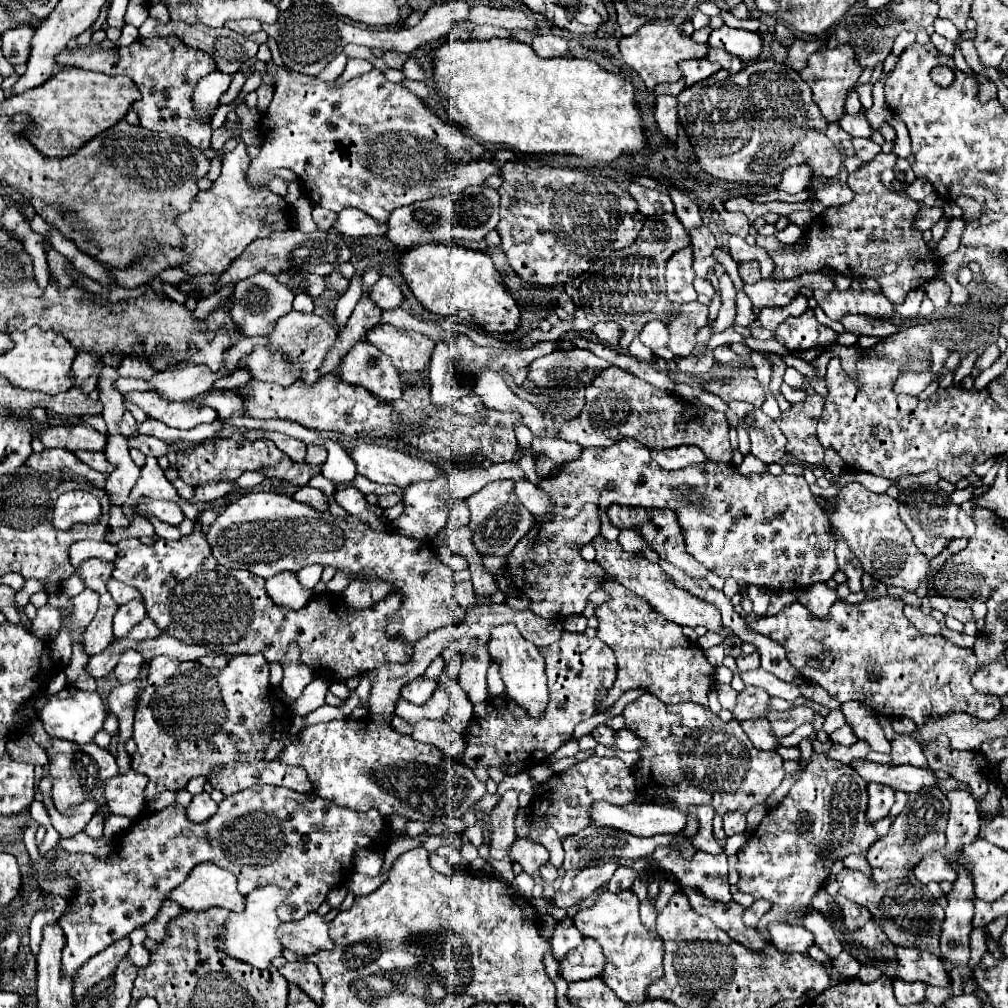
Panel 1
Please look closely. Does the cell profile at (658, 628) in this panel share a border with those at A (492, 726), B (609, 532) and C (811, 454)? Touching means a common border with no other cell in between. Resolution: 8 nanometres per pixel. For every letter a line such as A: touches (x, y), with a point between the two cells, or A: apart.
A: touches (616, 668)
B: apart
C: apart

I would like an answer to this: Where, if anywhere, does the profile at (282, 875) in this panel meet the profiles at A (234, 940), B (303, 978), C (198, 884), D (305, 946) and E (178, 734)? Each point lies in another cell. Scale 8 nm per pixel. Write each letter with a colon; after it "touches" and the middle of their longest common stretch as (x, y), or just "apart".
A: touches (279, 903)
B: apart
C: touches (216, 865)
D: touches (299, 919)
E: touches (270, 785)

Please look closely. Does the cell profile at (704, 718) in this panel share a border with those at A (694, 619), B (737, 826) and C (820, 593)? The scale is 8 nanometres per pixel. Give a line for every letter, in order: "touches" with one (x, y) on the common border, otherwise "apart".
A: apart
B: touches (733, 811)
C: apart

